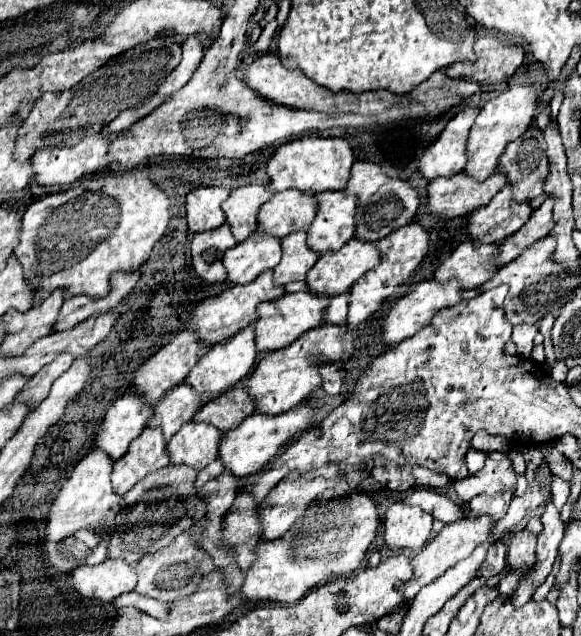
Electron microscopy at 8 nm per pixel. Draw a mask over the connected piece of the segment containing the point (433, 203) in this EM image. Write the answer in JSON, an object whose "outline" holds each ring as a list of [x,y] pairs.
{"outline":[[[465,171],[451,177],[437,177],[427,187],[429,209],[443,219],[471,213],[487,205],[505,183],[507,177],[503,177],[503,173],[493,173],[485,181],[475,181]]]}

